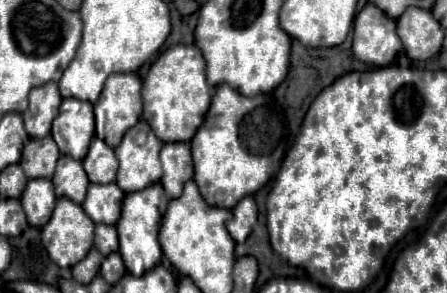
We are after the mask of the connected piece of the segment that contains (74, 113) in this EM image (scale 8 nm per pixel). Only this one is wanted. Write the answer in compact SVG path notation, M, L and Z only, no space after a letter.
M64 98L60 114L52 122L52 138L62 154L82 160L94 136L92 104L78 98Z

